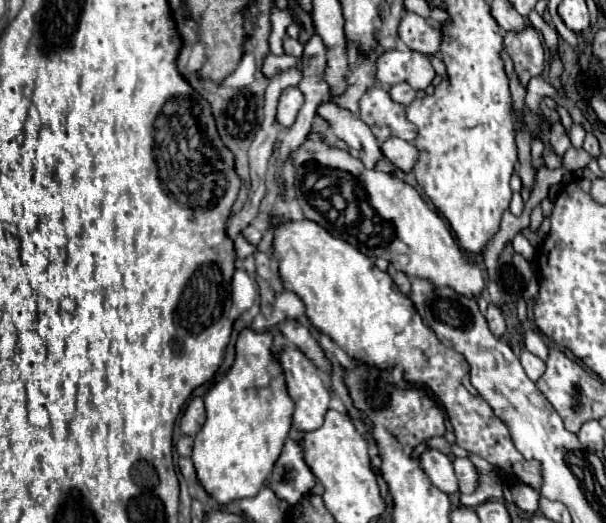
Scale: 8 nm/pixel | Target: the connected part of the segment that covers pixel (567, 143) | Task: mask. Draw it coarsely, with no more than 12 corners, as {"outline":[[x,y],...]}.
{"outline":[[561,121],[551,125],[549,141],[555,153],[571,147],[571,139]]}

